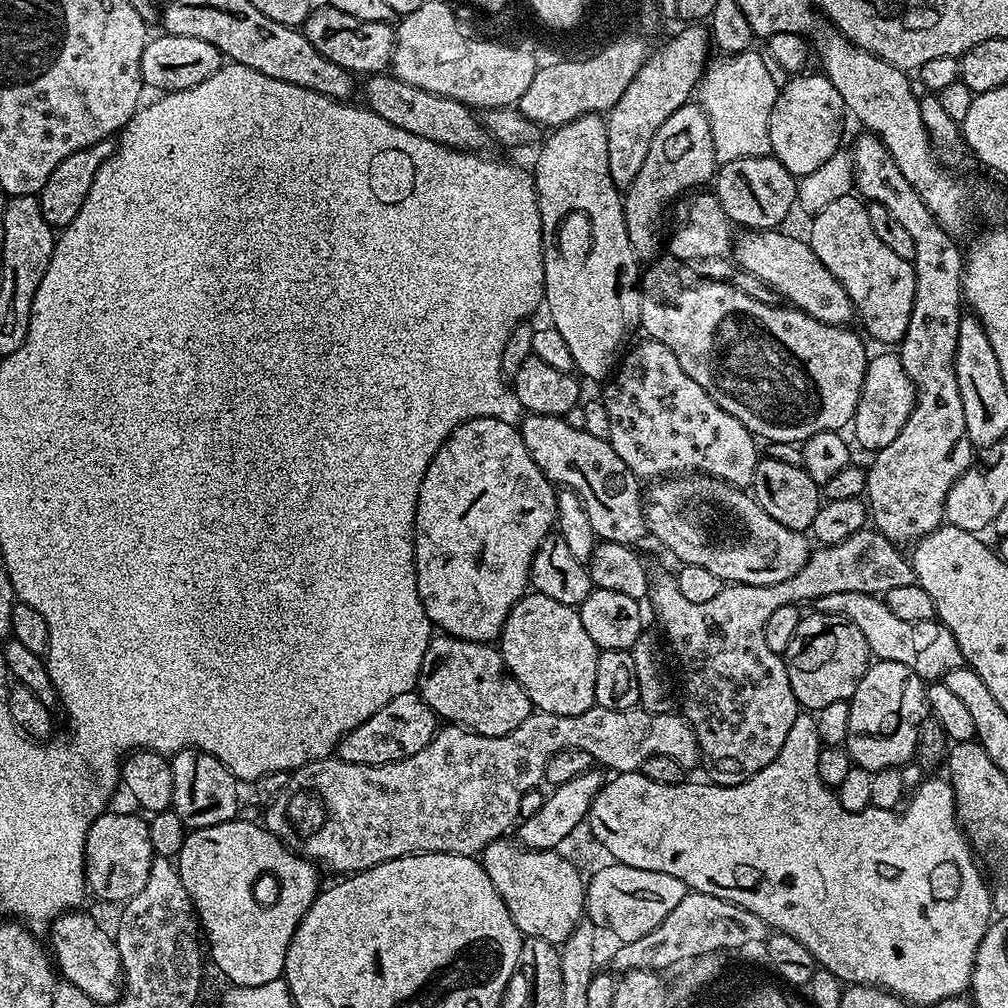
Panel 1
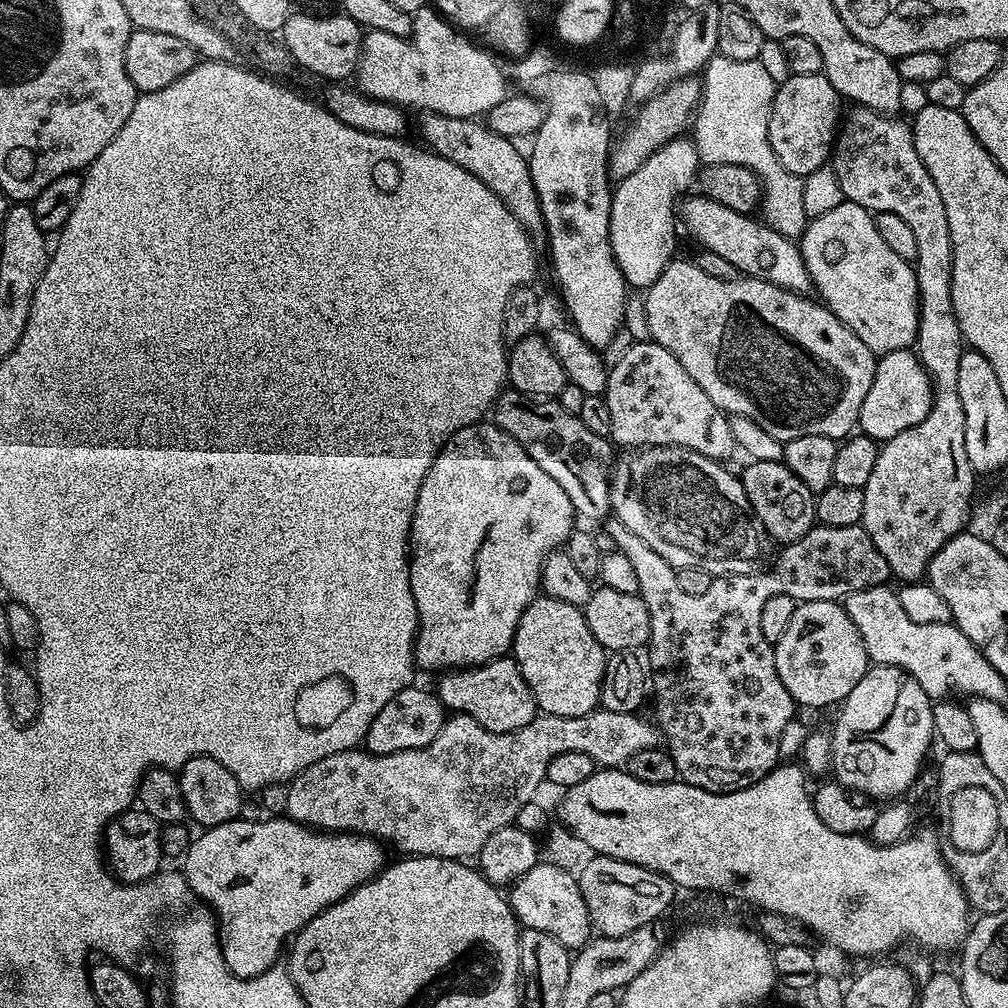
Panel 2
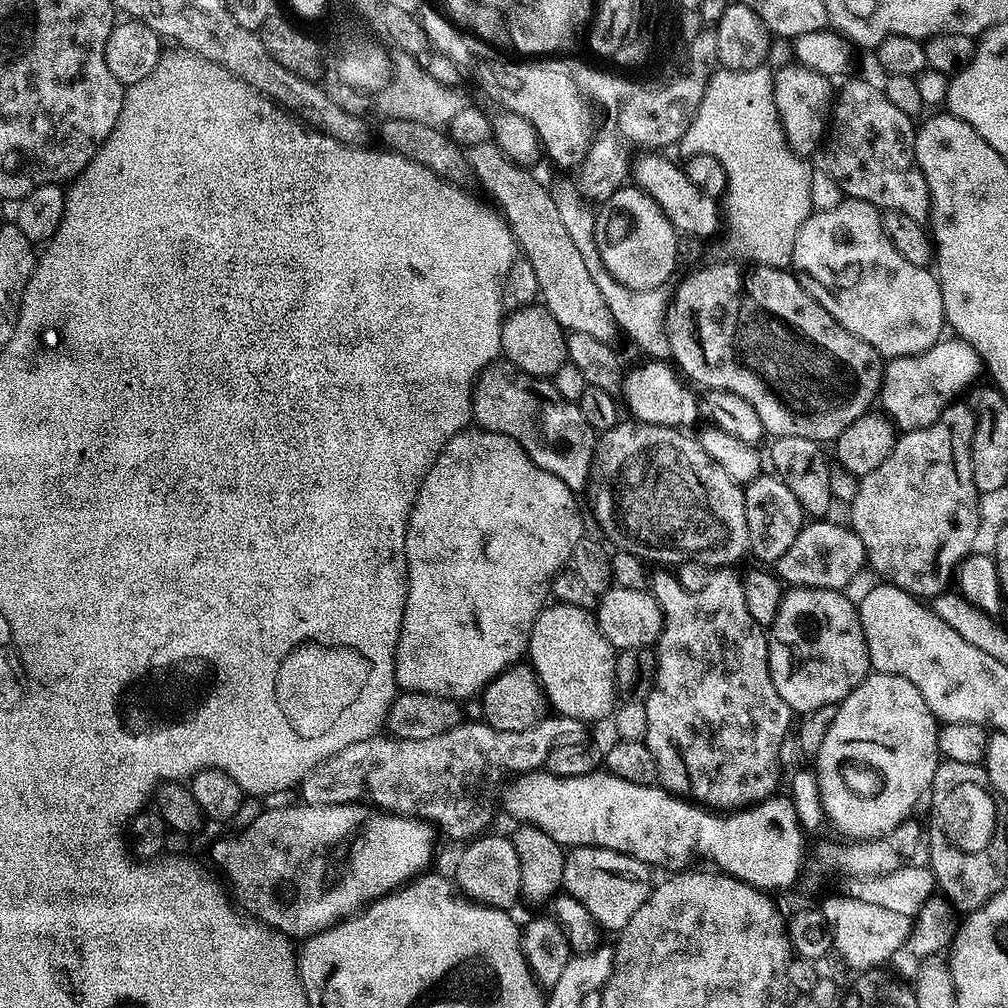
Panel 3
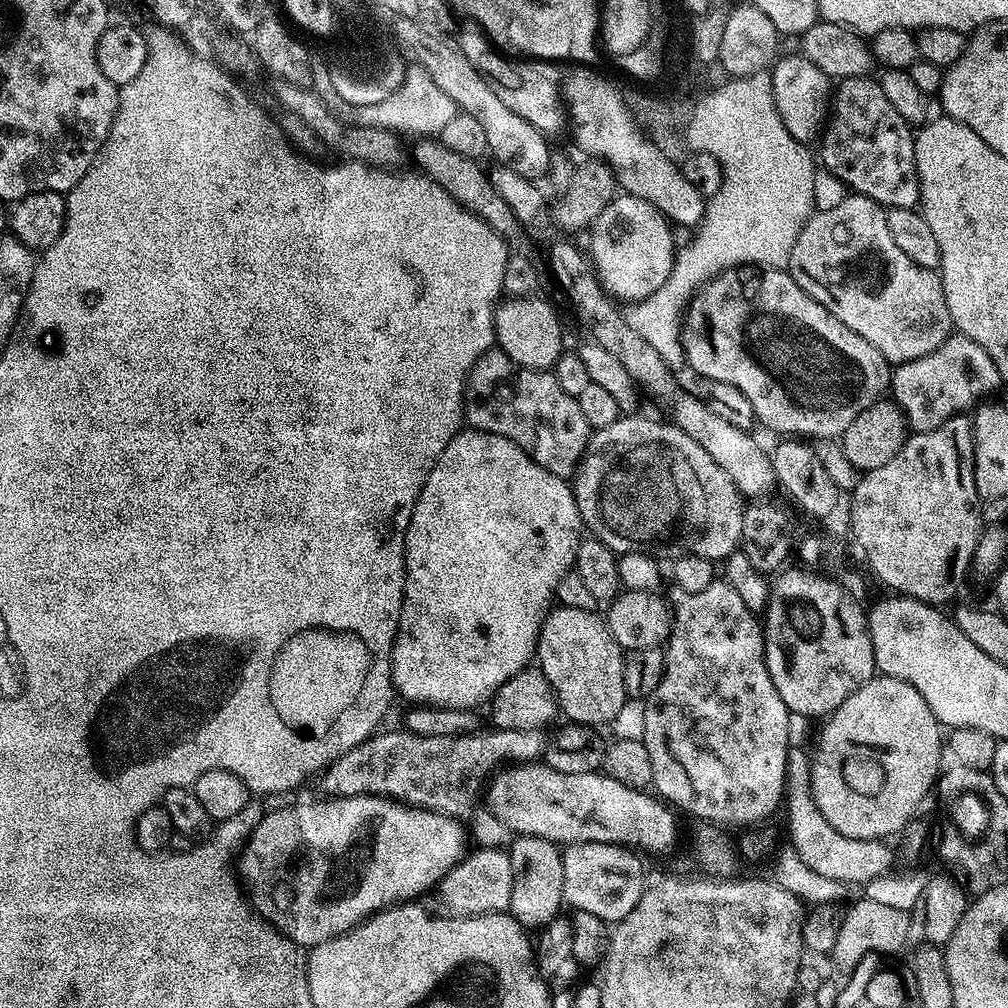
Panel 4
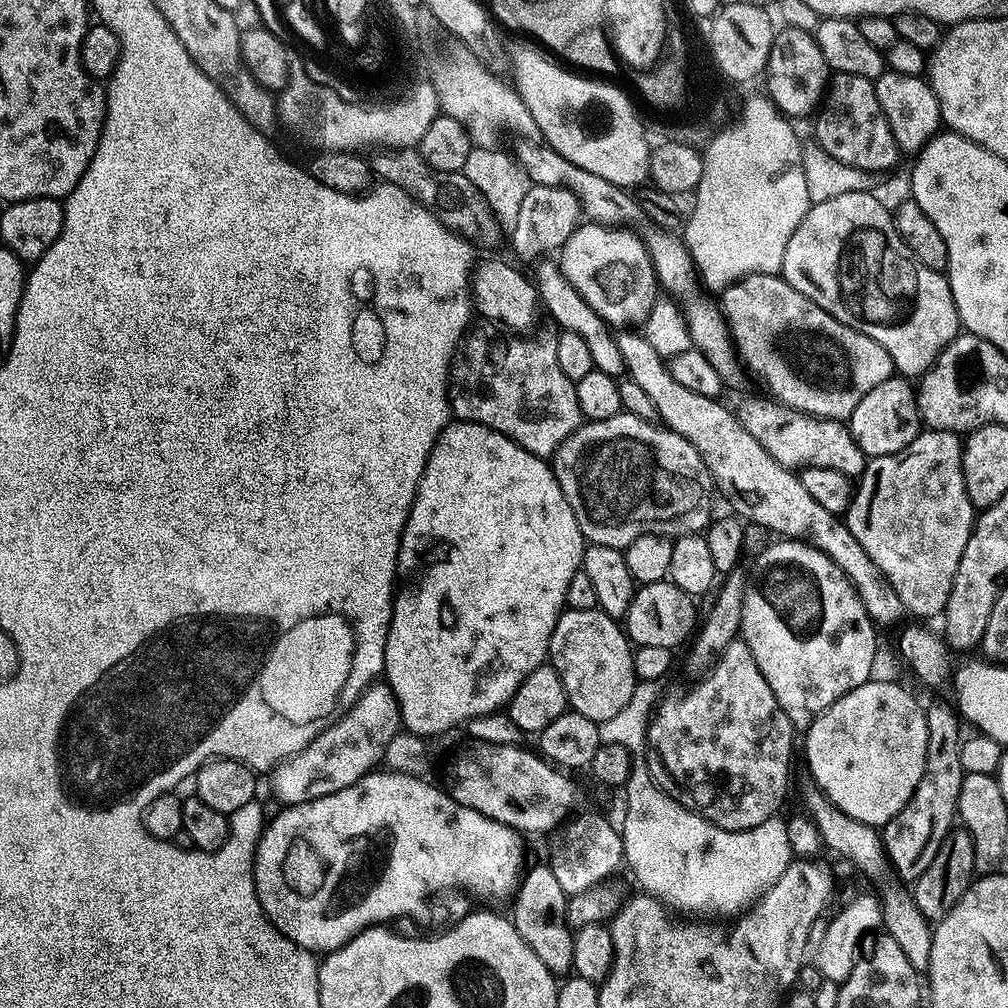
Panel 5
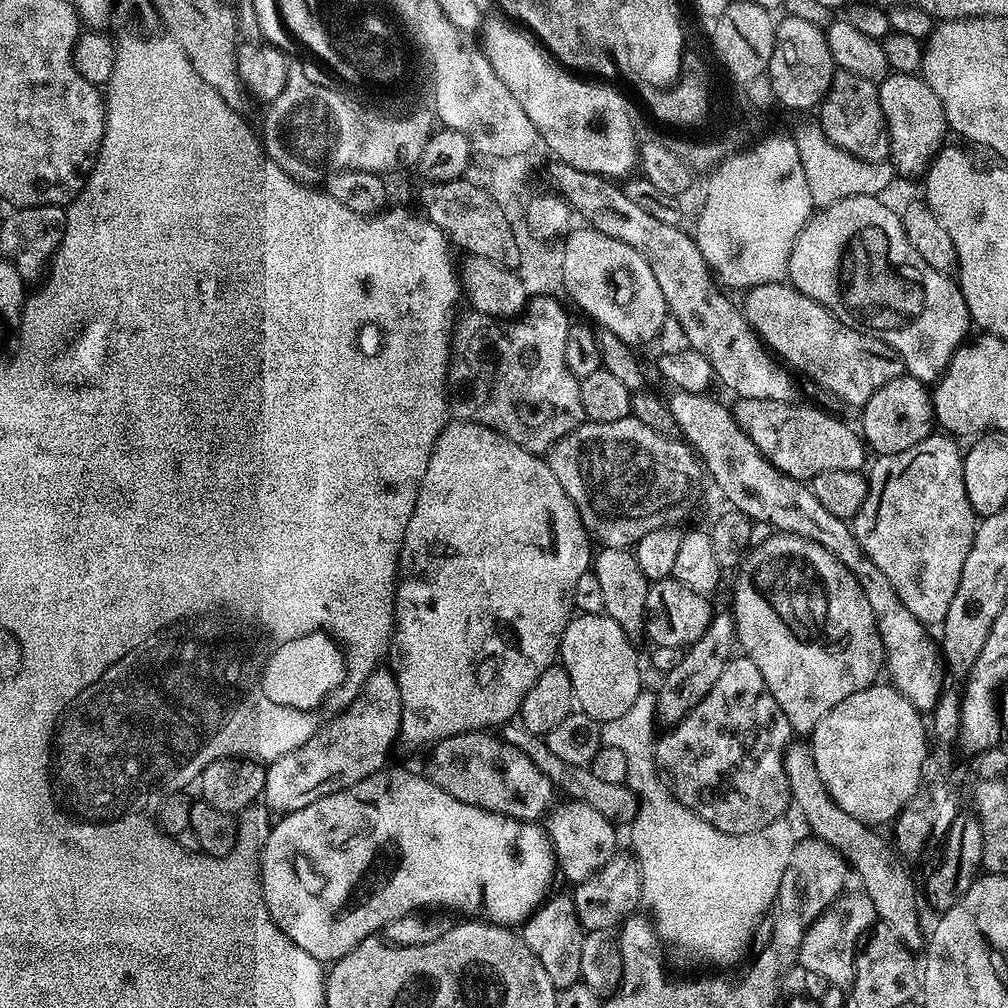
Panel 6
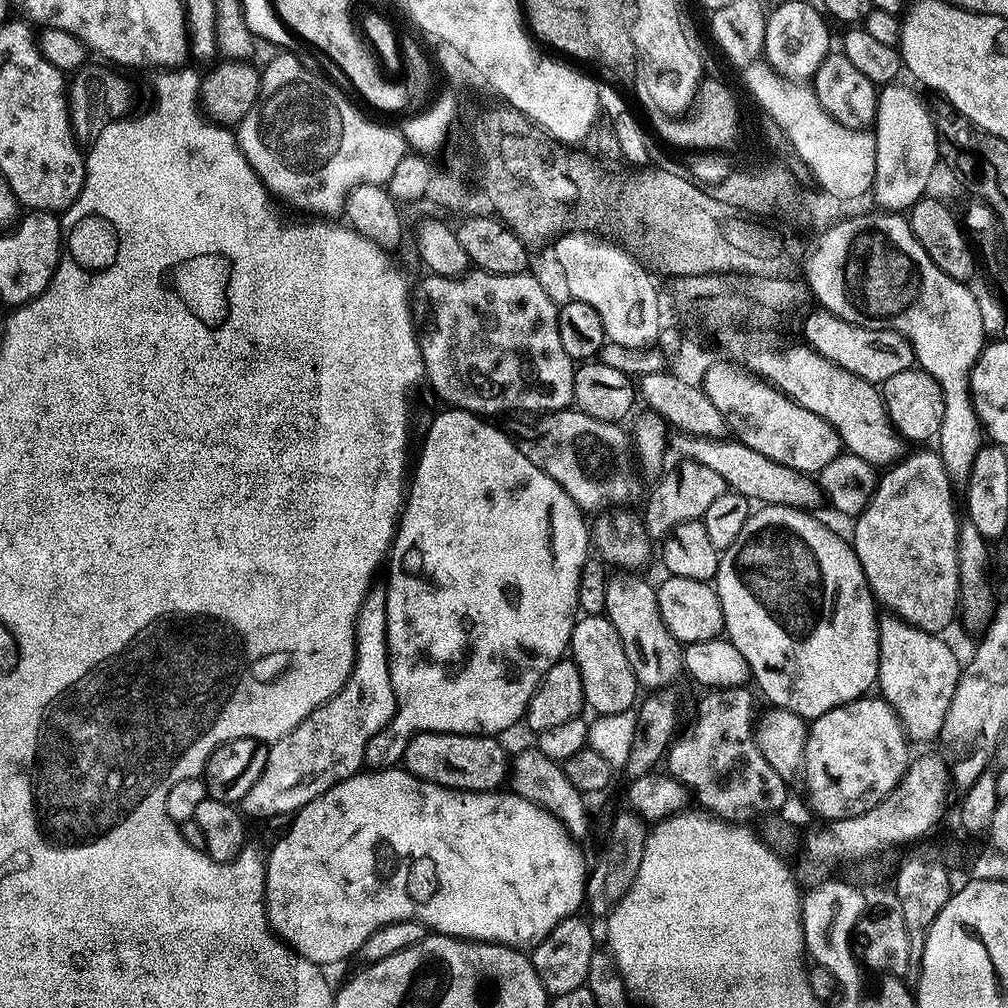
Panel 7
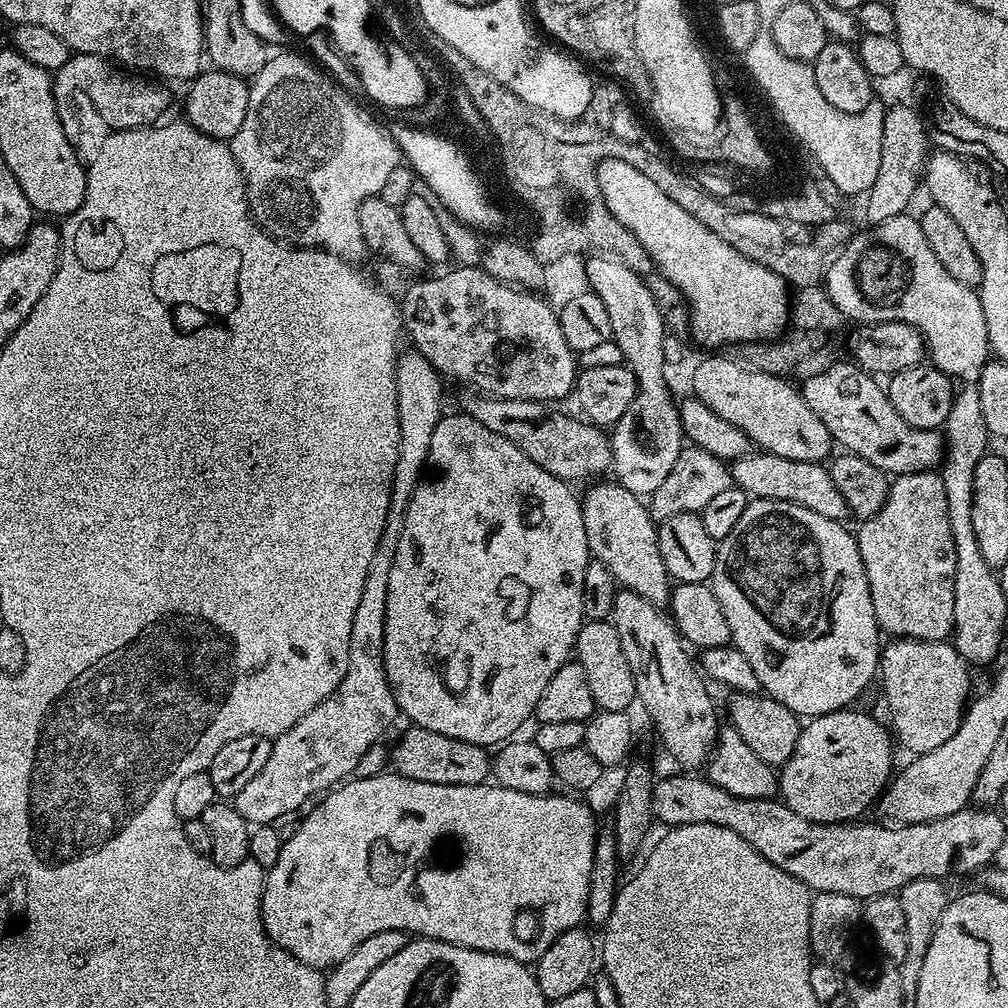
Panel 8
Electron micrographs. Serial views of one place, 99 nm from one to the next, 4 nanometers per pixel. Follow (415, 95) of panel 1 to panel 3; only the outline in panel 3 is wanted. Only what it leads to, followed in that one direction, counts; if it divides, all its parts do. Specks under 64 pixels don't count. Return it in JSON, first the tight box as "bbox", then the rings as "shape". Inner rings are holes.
{"bbox":[466,142,618,341],"shape":[[[495,142],[474,144],[467,149],[466,161],[469,173],[489,192],[512,236],[516,240],[519,255],[534,268],[539,292],[539,303],[556,319],[565,333],[591,334],[599,340],[611,341],[618,329],[606,306],[606,298],[586,271],[585,263],[574,246],[573,239],[562,226],[561,215],[549,189],[539,184],[529,169],[515,164]]]}

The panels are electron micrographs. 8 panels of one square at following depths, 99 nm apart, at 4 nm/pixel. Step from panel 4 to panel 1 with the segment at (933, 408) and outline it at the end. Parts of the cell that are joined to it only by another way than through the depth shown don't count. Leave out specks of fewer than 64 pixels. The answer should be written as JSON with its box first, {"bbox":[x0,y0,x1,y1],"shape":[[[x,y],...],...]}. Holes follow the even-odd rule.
{"bbox":[850,350,916,450],"shape":[[[880,350],[866,366],[866,378],[862,382],[862,394],[858,398],[856,413],[850,421],[850,432],[864,448],[879,450],[890,446],[898,438],[898,430],[906,426],[906,418],[916,405],[916,391],[902,366],[899,355],[892,350]]]}

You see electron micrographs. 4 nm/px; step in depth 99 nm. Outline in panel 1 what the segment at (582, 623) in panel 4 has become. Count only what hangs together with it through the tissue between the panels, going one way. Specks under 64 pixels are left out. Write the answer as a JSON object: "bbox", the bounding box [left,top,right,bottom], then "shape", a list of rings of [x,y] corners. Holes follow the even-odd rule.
{"bbox":[498,591,601,716],"shape":[[[529,591],[510,610],[498,637],[498,647],[504,667],[522,686],[522,690],[526,690],[533,709],[569,716],[582,714],[594,707],[595,675],[601,649],[597,648],[594,638],[586,634],[586,626],[582,626],[580,613],[573,605],[554,602],[554,598],[546,598],[546,594]]]}

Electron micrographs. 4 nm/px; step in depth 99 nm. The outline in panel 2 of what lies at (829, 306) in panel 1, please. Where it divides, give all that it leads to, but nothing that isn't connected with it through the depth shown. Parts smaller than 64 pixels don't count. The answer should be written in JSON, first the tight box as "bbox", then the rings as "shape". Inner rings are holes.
{"bbox":[678,194,812,294],"shape":[[[703,194],[695,195],[689,195],[689,200],[679,205],[678,216],[683,227],[685,224],[689,234],[700,242],[701,249],[708,249],[726,258],[741,274],[754,276],[757,280],[768,280],[791,292],[804,294],[812,288],[812,279],[806,270],[799,243],[793,237],[784,236],[755,215],[730,210],[730,206],[722,206],[722,202],[714,202]]]}

